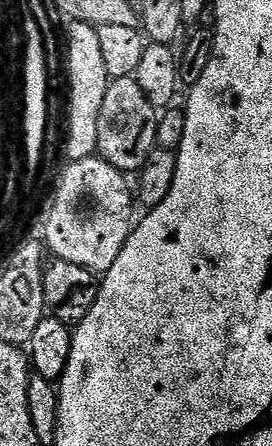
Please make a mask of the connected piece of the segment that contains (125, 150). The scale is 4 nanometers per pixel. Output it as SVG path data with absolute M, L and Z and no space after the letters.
M115 77L109 82L104 94L99 115L99 139L97 152L112 167L121 169L130 175L141 170L148 155L156 148L154 141L158 137L158 113L150 100L140 91L140 85L134 77Z

